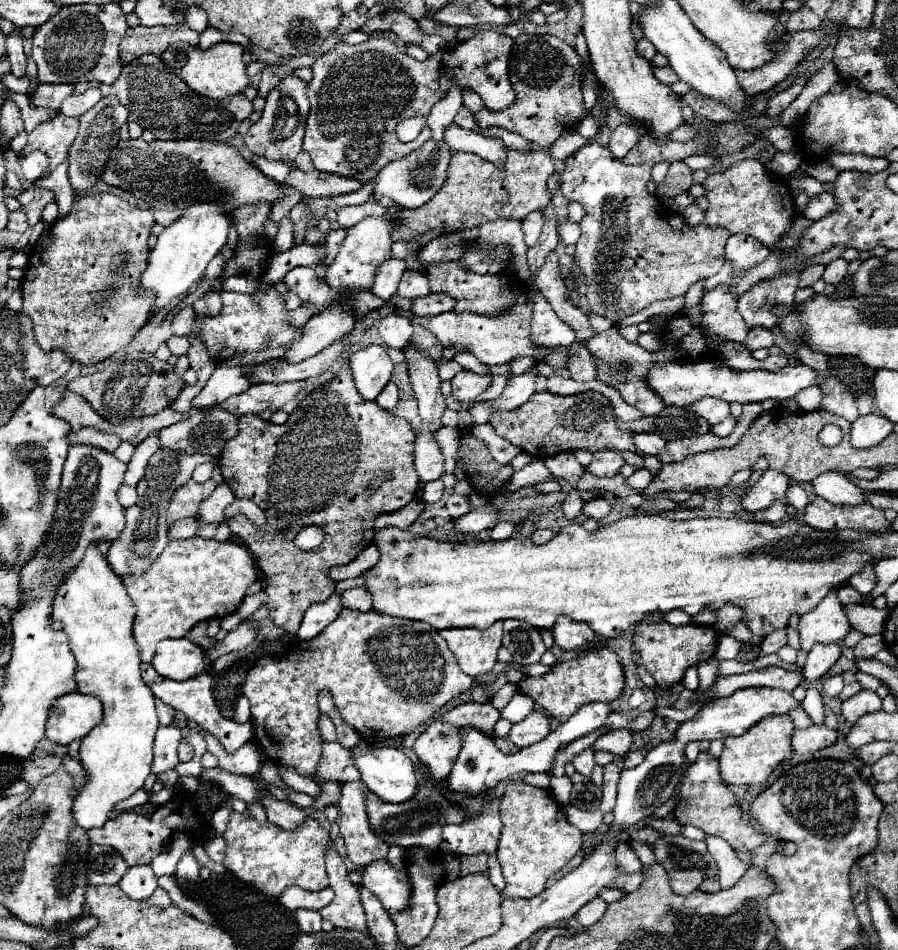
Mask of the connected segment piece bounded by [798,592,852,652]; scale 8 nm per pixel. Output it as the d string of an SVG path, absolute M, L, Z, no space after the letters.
M836 592L828 594L810 614L804 614L800 618L800 642L802 650L810 650L816 642L820 644L832 644L844 640L844 636L850 632L850 622L844 612L844 606L840 604Z

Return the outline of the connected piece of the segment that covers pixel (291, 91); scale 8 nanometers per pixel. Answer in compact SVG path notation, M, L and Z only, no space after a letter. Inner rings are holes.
M286 76L266 98L266 106L262 110L262 118L250 126L246 134L246 146L260 156L266 156L270 160L282 160L282 158L296 158L302 150L302 138L304 138L304 126L308 118L310 104L306 100L306 82L296 76Z

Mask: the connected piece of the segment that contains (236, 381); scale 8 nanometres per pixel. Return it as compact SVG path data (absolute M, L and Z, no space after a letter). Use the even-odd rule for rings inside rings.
M216 368L204 390L192 400L194 408L208 408L224 402L228 396L242 394L252 386L252 370L246 368Z

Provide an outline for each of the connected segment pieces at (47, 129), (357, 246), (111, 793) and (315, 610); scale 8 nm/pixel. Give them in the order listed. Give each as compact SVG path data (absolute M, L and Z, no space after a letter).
M58 114L56 118L38 124L28 134L28 144L20 152L20 158L28 152L42 150L50 158L50 170L54 170L60 162L66 160L64 154L68 154L76 134L78 134L78 120L66 118L64 114Z
M366 218L356 226L350 226L346 230L346 240L342 242L342 248L334 264L328 266L326 270L326 282L334 288L344 288L344 290L362 290L362 288L370 290L378 266L392 256L390 252L392 226L394 226L394 218Z
M88 546L80 566L64 580L54 598L52 620L64 624L78 662L78 692L96 696L104 706L102 726L96 726L80 746L86 782L74 798L74 818L84 828L100 828L114 806L144 786L152 766L152 746L158 724L154 694L140 676L140 648L134 640L134 604L120 578L110 570L96 546Z
M332 594L326 602L314 604L306 610L304 620L298 628L298 638L300 640L310 640L317 636L332 620L336 620L336 616L342 610L342 602L338 594Z

